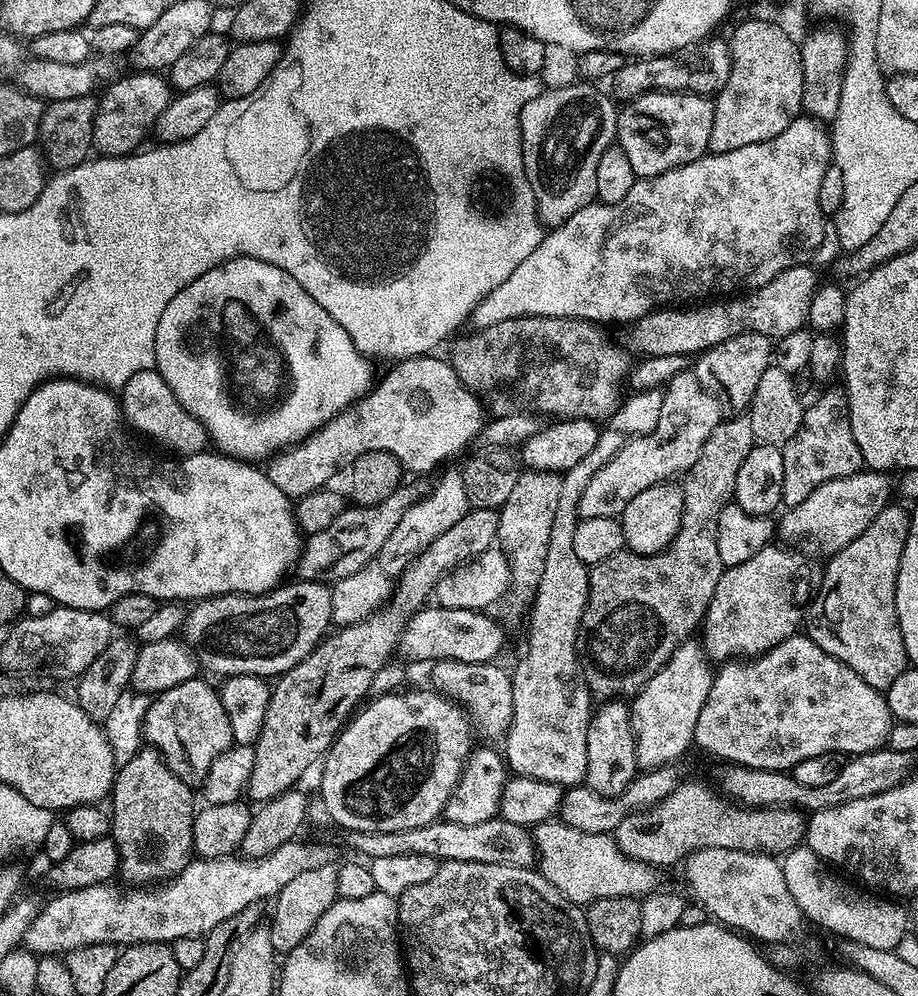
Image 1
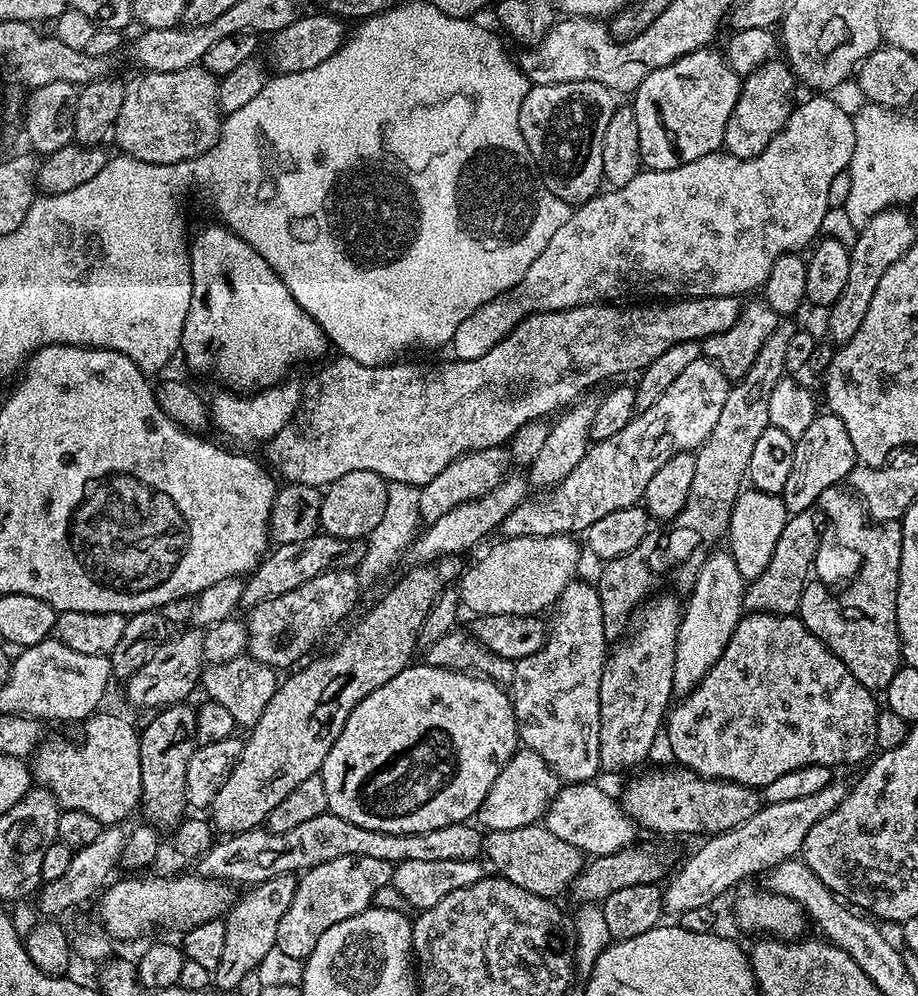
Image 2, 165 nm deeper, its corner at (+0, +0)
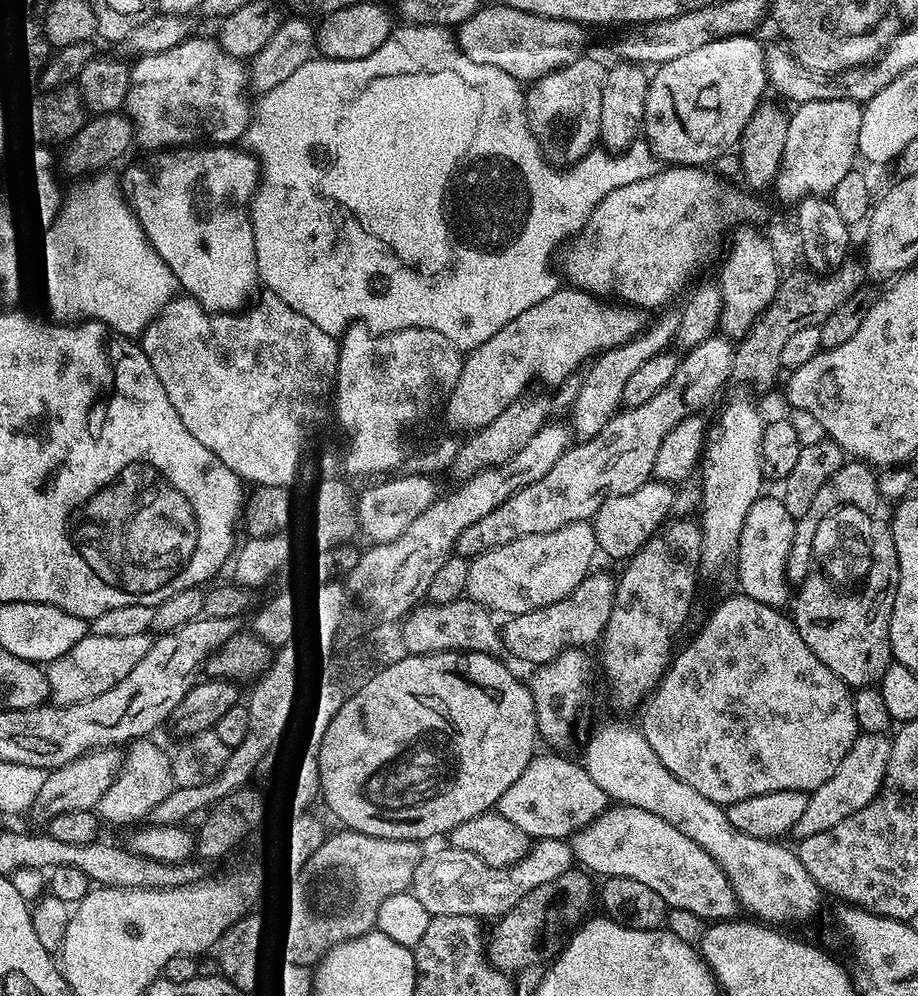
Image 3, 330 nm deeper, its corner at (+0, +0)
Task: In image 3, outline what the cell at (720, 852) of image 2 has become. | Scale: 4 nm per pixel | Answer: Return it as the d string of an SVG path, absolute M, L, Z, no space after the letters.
M866 732L857 735L856 741L846 750L846 758L838 762L838 770L830 782L822 782L818 790L814 790L806 802L806 814L802 814L798 832L801 837L810 834L822 834L822 830L830 830L830 826L838 826L842 818L850 818L850 814L858 814L858 810L866 807L880 792L884 784L884 775L890 762L892 741L883 732Z

